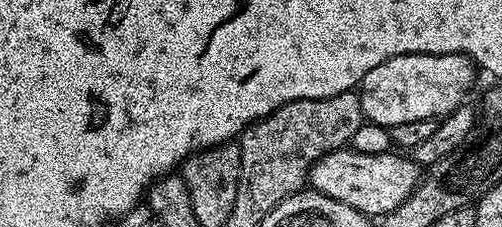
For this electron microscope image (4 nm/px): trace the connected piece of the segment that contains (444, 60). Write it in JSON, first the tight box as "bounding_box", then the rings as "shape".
{"bounding_box":[357,53,476,124],"shape":[[[405,53],[364,75],[357,90],[362,116],[369,124],[413,123],[415,119],[441,119],[456,111],[467,100],[466,92],[474,85],[476,66],[465,54],[424,55]]]}

